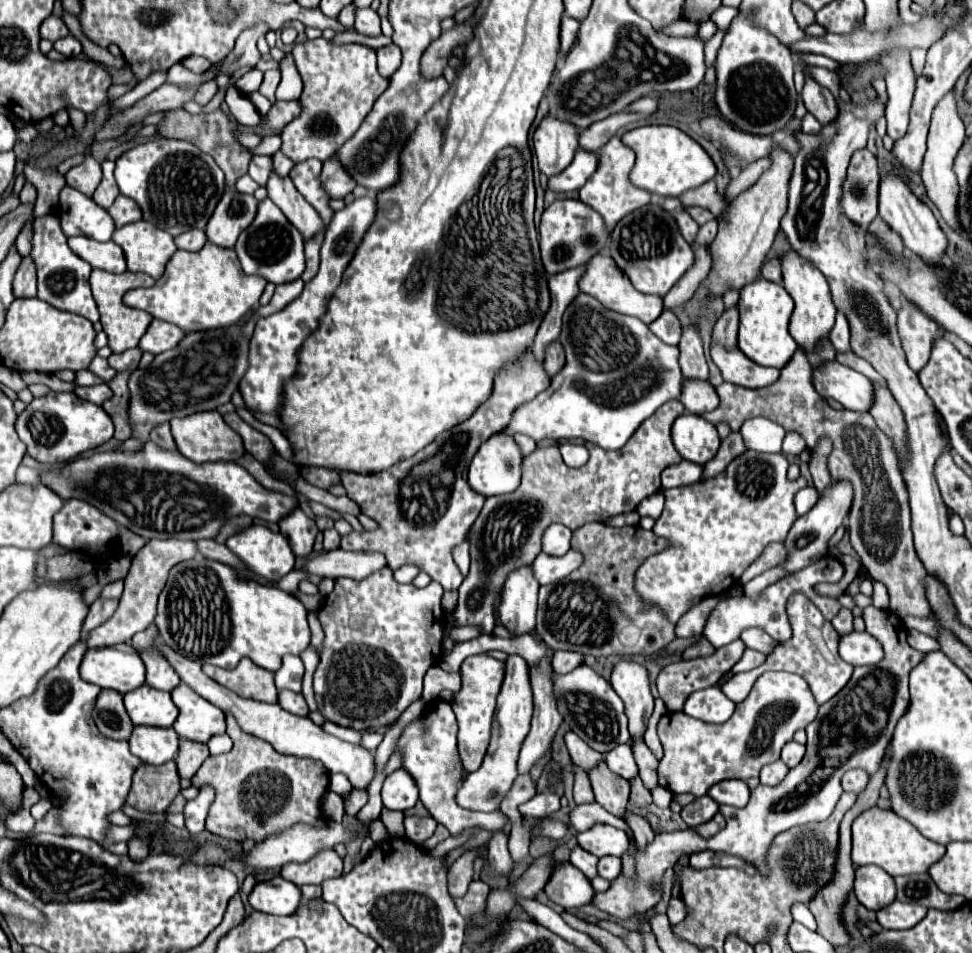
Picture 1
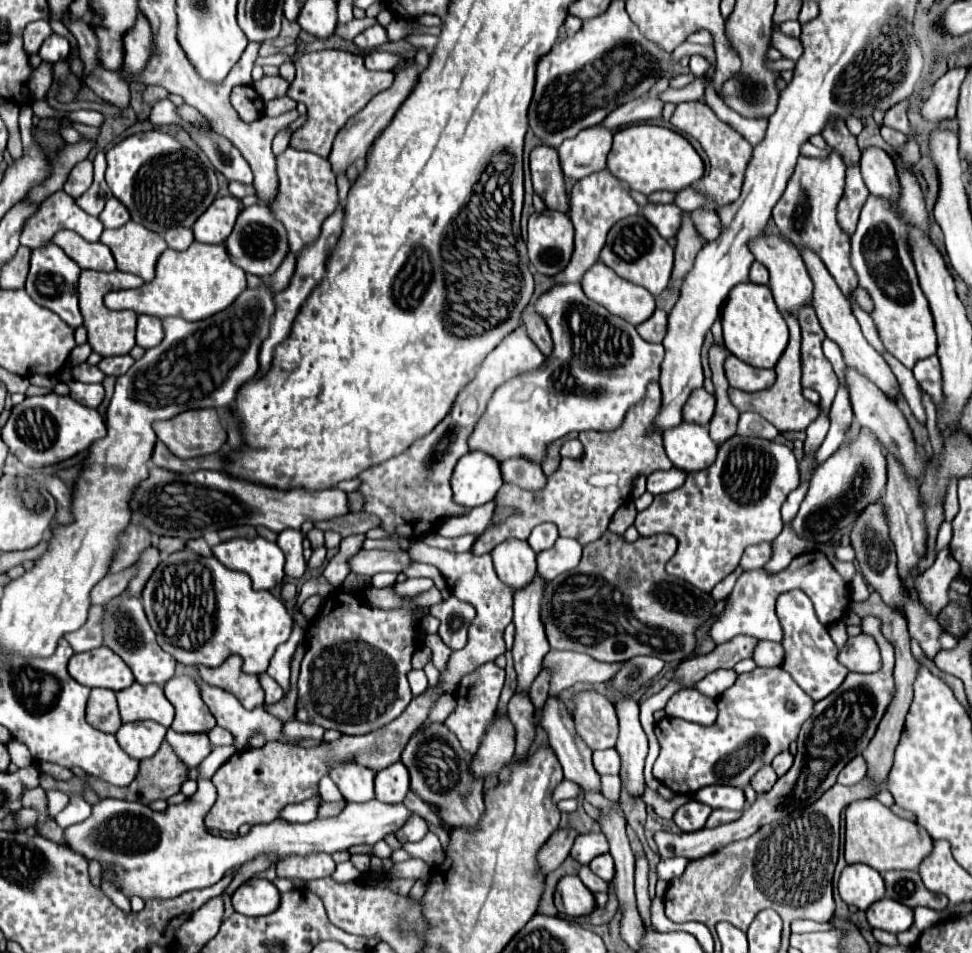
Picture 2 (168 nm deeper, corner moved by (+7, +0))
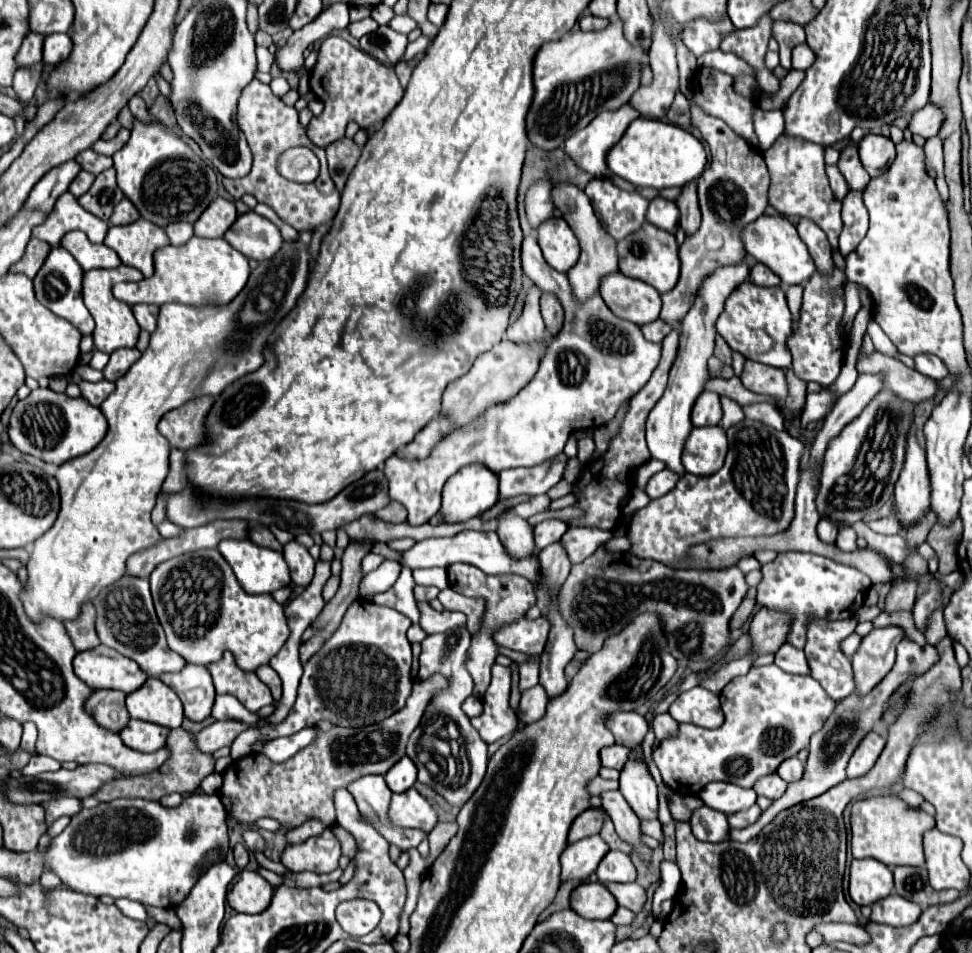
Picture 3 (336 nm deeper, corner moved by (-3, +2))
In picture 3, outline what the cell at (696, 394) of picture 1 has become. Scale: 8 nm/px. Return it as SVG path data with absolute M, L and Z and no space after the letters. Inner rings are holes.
M704 390L692 408L692 424L694 426L712 426L722 420L720 396L716 392Z

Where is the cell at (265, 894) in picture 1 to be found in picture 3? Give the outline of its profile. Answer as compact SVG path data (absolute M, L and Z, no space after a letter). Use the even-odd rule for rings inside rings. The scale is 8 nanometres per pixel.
M242 870L238 880L228 890L228 902L236 912L260 914L268 908L274 896L274 886L266 882L258 872Z

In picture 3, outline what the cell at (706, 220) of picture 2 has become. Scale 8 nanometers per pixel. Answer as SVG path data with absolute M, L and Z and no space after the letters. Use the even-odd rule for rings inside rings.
M764 214L758 220L750 222L742 230L742 242L750 256L754 256L758 262L766 264L774 274L780 276L782 288L788 288L794 284L806 284L810 280L810 276L816 272L816 266L814 266L804 242L800 240L796 226L784 216L766 216Z

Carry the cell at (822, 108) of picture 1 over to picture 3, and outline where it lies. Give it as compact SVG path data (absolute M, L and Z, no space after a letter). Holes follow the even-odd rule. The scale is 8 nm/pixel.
M856 142L842 148L838 168L844 174L850 190L864 190L868 186L870 176L868 176L868 172L864 170L864 166L858 158L858 144Z

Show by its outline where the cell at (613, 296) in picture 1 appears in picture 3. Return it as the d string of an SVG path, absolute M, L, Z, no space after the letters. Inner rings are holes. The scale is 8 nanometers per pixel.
M612 272L612 274L608 274L608 276L604 276L604 278L600 280L600 296L604 298L604 302L608 304L608 308L610 308L618 318L636 322L638 326L648 324L648 322L652 322L652 320L656 320L656 318L660 316L660 308L662 308L660 294L658 294L652 286L648 286L646 282L628 278L628 276L624 276L622 272Z

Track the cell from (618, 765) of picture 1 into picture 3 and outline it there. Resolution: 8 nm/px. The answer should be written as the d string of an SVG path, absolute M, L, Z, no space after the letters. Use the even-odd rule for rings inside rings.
M612 744L612 746L606 746L600 750L600 760L602 760L602 766L606 766L606 768L622 770L628 756L630 756L630 748L620 746L620 744Z

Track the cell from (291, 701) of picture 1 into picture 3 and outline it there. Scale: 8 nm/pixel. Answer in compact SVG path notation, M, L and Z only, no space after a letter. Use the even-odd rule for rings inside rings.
M262 666L260 670L256 670L256 674L258 674L258 678L272 690L272 696L274 696L274 700L278 702L280 696L282 696L282 680L280 680L280 676L276 674L276 670L272 670L270 666Z

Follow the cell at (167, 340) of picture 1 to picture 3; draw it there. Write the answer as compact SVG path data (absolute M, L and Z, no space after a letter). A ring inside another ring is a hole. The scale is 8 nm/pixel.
M136 304L136 306L132 306L132 310L134 310L134 316L136 316L140 328L152 334L158 324L158 308L148 306L148 304Z

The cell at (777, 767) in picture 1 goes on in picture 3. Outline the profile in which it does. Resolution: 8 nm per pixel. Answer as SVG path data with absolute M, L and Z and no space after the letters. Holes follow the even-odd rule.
M774 772L774 774L768 774L768 776L760 778L760 782L756 782L754 790L760 796L766 796L770 800L776 800L776 798L780 798L786 792L786 782Z

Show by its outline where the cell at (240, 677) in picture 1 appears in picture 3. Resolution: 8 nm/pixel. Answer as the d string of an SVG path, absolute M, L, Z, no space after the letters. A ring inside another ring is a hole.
M226 652L220 662L210 664L208 670L212 674L216 694L232 694L252 712L274 702L270 688L254 672L240 670L230 652Z

